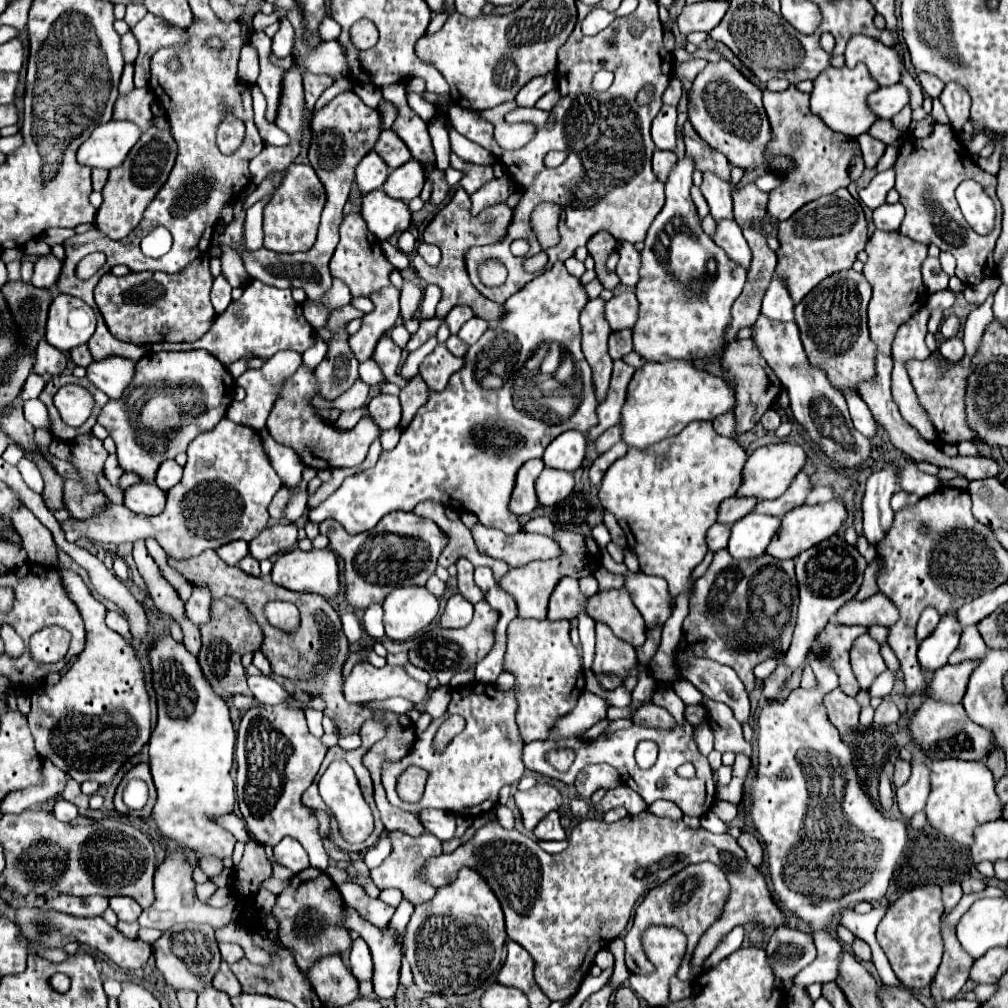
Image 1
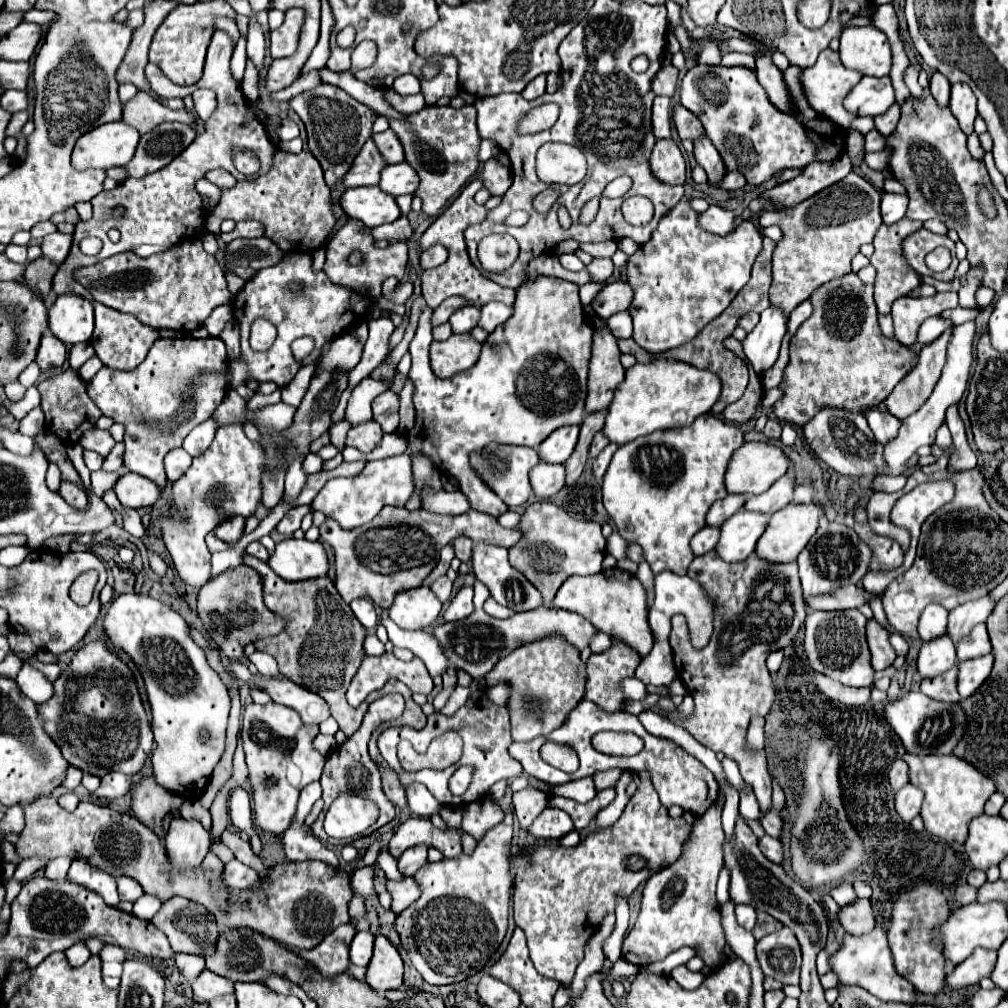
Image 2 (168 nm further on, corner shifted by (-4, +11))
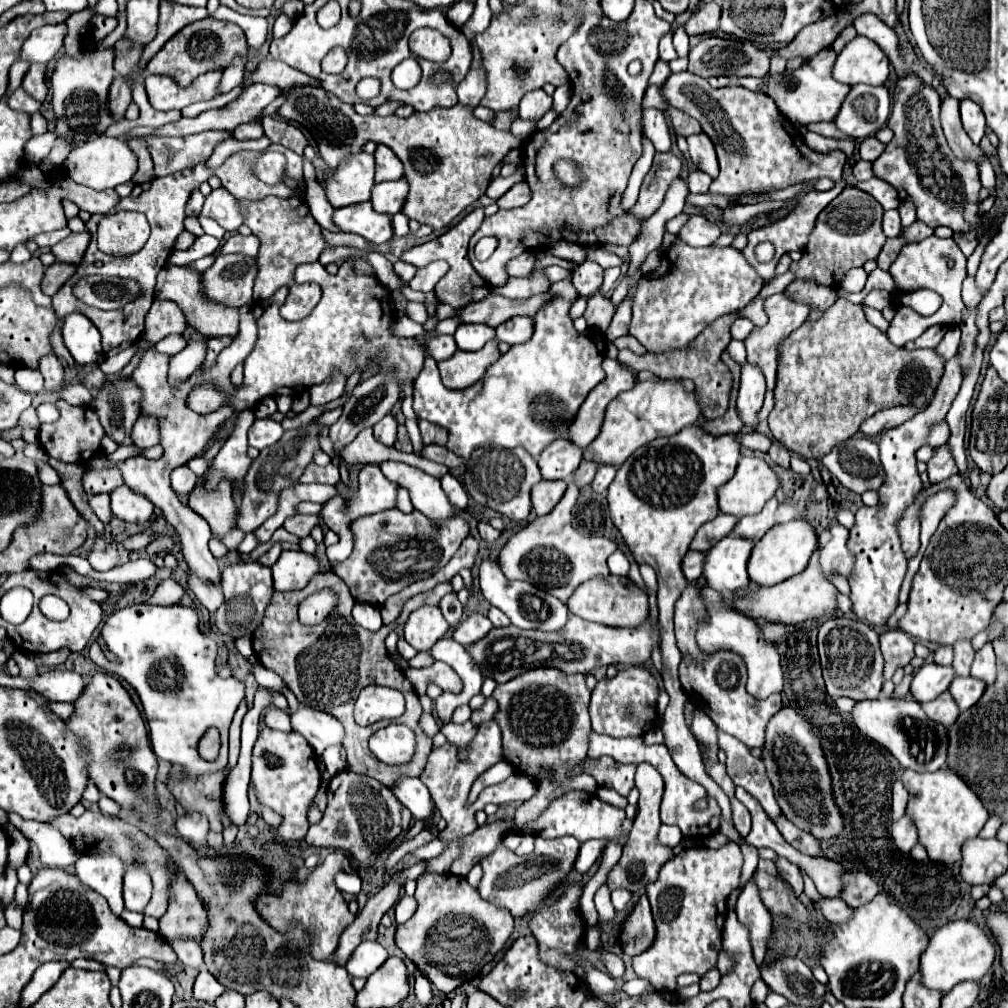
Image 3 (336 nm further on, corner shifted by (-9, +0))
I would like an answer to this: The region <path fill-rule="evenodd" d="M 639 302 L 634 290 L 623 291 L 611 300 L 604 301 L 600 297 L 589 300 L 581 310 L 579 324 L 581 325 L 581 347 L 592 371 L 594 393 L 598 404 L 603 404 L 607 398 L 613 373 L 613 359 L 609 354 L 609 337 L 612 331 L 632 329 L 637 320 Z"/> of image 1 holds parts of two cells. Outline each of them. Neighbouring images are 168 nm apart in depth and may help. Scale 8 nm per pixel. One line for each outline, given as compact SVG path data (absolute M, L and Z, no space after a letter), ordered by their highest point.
M634 290L623 291L605 301L604 319L612 331L632 329L637 320L639 302Z
M600 297L589 300L581 310L581 347L592 371L594 393L598 404L607 398L613 373L613 359L609 354L609 337L612 333L604 319L605 301Z

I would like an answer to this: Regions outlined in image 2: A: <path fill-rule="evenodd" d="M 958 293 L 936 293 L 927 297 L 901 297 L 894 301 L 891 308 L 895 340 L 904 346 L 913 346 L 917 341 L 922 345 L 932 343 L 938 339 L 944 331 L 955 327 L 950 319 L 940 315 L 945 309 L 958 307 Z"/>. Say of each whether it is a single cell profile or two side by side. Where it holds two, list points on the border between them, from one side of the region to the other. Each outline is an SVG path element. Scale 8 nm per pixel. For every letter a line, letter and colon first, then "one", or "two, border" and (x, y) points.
A: two, border (939, 316), (929, 316), (921, 323), (917, 331), (917, 340)

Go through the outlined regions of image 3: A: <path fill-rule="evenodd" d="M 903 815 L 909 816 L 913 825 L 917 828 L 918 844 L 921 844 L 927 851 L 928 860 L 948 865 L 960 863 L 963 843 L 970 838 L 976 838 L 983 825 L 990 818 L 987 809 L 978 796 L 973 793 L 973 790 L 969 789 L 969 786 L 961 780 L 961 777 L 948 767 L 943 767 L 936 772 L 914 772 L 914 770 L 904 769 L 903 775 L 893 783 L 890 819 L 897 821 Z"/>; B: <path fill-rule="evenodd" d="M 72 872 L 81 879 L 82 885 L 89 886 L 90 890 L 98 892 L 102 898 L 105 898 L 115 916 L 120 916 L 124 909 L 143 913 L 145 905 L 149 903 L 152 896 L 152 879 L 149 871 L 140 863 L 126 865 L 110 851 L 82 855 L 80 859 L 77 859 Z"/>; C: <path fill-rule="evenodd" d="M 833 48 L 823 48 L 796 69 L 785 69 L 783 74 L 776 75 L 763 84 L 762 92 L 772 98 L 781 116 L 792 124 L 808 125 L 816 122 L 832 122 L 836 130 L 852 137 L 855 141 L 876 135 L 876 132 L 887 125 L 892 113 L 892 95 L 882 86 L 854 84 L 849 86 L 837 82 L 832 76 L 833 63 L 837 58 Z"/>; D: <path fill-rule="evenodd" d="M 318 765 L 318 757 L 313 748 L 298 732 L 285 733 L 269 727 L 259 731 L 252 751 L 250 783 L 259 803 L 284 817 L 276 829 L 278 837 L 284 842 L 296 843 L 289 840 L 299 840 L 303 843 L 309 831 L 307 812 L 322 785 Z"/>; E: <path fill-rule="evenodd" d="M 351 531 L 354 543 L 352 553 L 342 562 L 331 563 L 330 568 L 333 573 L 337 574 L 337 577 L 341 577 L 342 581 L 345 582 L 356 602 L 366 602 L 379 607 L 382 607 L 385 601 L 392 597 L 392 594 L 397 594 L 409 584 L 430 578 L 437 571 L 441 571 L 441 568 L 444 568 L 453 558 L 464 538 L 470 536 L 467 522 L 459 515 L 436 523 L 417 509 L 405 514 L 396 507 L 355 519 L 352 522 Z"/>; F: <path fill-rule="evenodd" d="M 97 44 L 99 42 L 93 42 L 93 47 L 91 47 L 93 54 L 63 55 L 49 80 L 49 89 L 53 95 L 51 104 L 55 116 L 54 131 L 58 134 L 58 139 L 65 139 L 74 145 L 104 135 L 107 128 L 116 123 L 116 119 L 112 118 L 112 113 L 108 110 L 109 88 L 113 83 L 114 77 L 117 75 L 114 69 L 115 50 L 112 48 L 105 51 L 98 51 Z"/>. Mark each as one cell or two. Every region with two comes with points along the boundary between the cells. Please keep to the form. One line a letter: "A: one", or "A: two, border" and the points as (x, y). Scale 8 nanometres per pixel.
A: two, border (900, 778), (907, 792), (906, 814)
B: two, border (126, 865), (121, 887), (124, 908)
C: two, border (850, 87), (832, 120), (833, 122)
D: one
E: one
F: one

